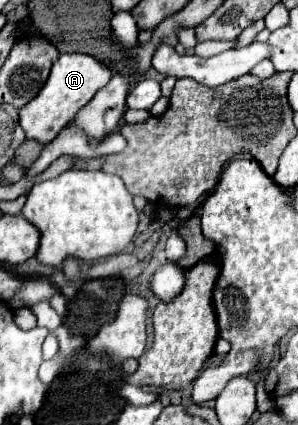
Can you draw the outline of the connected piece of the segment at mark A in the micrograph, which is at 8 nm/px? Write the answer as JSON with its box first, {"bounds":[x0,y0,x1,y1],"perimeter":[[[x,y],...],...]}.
{"bounds":[19,54,113,144],"perimeter":[[[61,54],[59,60],[53,64],[49,80],[41,88],[39,96],[35,96],[31,104],[19,110],[19,124],[25,130],[25,136],[45,144],[53,140],[53,136],[57,136],[57,132],[79,112],[79,108],[83,108],[83,104],[87,104],[95,96],[99,88],[109,82],[111,76],[113,72],[109,70],[109,66],[91,54]]]}

